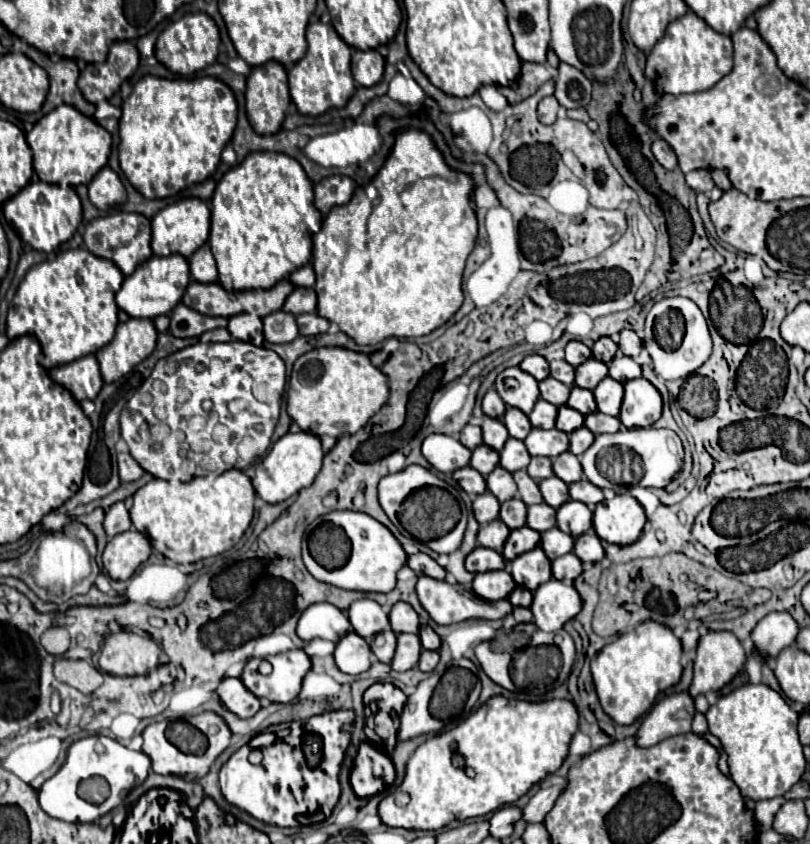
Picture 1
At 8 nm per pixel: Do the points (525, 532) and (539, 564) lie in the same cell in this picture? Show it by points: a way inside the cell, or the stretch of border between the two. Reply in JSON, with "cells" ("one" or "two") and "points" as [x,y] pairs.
{"cells":"two","points":[[508,564],[513,559],[515,559],[517,555],[522,555],[527,551],[532,551],[533,549],[535,549],[535,547],[539,546]]}

